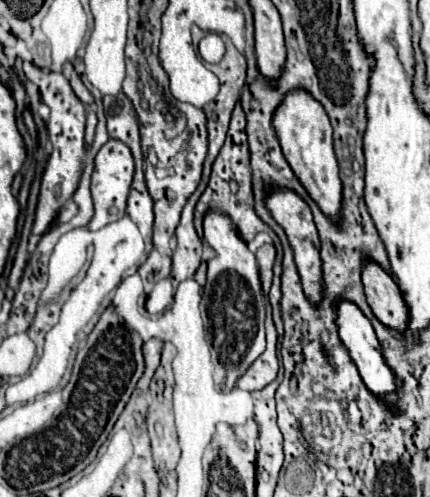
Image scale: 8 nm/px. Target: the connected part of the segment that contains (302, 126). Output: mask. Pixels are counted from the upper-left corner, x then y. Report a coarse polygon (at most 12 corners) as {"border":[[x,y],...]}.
{"border":[[304,90],[274,112],[288,164],[340,224],[342,180],[324,108]]}

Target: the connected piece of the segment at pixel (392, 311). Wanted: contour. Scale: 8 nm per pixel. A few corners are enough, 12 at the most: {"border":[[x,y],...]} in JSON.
{"border":[[368,262],[362,282],[368,306],[386,328],[404,334],[410,308],[396,280]]}

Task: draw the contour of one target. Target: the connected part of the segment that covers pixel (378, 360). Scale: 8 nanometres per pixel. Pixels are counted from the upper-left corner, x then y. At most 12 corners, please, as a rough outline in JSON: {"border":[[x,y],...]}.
{"border":[[340,302],[338,326],[366,388],[392,414],[396,378],[384,362],[370,320]]}

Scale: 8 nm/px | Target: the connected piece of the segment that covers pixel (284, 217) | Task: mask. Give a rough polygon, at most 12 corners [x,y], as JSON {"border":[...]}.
{"border":[[294,192],[266,206],[284,228],[312,306],[324,298],[320,238],[312,212]]}

